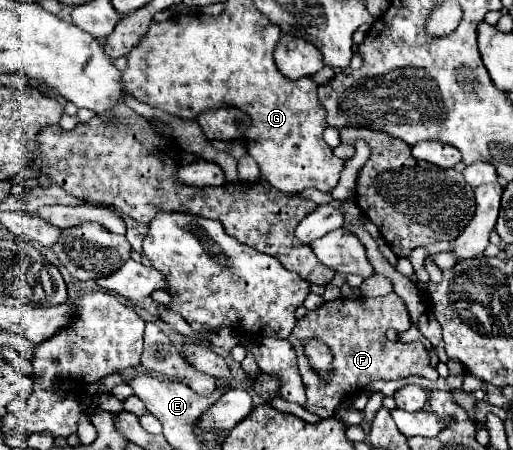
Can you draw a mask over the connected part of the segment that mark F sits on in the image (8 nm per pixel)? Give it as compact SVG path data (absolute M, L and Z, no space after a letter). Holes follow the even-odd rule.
M389 294L383 298L343 298L325 302L321 308L307 312L305 318L297 320L291 338L287 340L293 344L297 352L297 370L303 380L303 388L307 394L305 410L311 414L317 414L321 418L333 416L335 408L363 392L371 382L375 380L399 380L407 376L423 376L429 380L437 380L439 374L431 366L429 354L421 342L391 342L387 340L385 332L394 329L398 332L407 331L410 328L409 316L405 302L397 294ZM305 340L323 340L333 354L333 378L331 382L323 382L315 372L309 368L305 354L303 354L303 342Z

